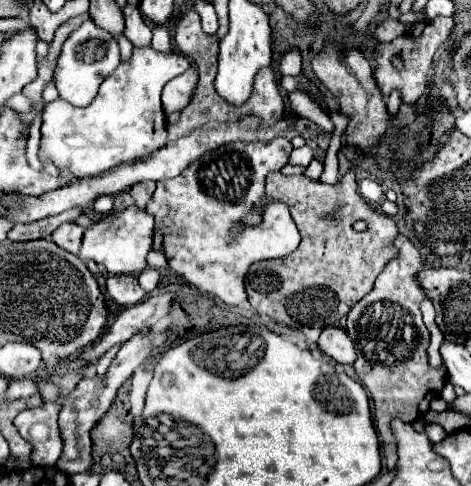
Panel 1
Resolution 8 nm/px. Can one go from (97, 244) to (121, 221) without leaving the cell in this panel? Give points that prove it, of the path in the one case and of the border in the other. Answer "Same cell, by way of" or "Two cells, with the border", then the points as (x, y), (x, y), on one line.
Same cell, by way of (112, 229)

